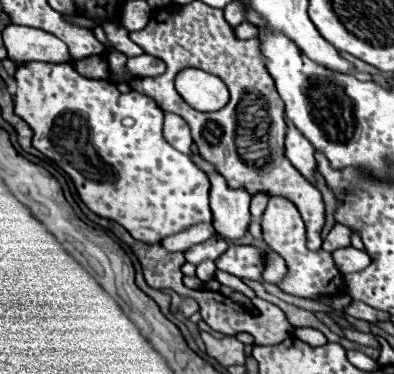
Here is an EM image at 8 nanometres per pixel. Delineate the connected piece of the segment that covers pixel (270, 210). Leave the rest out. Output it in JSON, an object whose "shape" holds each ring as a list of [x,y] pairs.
{"shape":[[[274,195],[268,201],[268,207],[262,215],[262,237],[264,237],[264,243],[270,249],[274,249],[278,255],[282,255],[288,265],[288,275],[278,285],[280,289],[298,297],[308,297],[308,299],[314,299],[316,295],[344,293],[346,287],[342,287],[342,273],[332,261],[332,255],[326,253],[324,249],[316,253],[306,247],[306,225],[304,225],[302,215],[298,213],[298,207],[290,199]]]}

